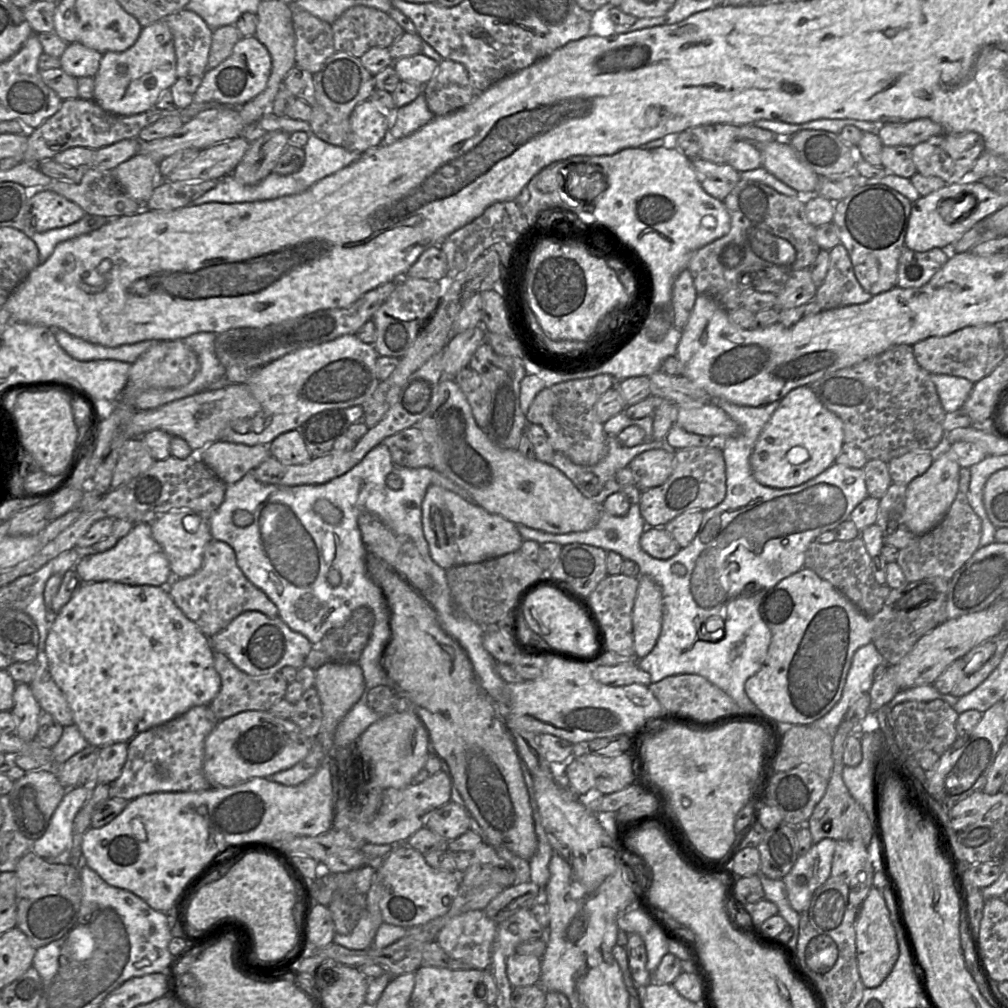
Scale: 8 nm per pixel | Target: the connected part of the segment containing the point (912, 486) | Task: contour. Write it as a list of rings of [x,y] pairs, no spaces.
[[[951,443],[936,448],[935,460],[922,475],[914,478],[906,489],[904,526],[916,535],[922,535],[936,527],[945,517],[959,489],[960,465],[950,451]]]

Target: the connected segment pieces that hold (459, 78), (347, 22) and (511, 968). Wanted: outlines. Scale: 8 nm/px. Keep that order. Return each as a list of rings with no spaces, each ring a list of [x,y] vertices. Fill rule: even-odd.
[[[443,59],[434,76],[423,86],[429,110],[435,116],[453,113],[472,102],[477,92],[461,63]]]
[[[353,6],[332,24],[334,47],[360,58],[373,47],[389,48],[405,31],[378,9]]]
[[[514,953],[506,960],[506,972],[513,987],[530,986],[540,982],[541,958]]]

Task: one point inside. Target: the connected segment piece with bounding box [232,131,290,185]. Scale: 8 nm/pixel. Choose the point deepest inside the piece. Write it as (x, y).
(266, 148)

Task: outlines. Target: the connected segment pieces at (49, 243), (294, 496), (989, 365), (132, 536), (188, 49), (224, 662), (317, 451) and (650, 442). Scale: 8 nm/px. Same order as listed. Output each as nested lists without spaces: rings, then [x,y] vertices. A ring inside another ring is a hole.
[[[86,214],[82,219],[71,225],[32,234],[32,240],[39,250],[39,264],[47,261],[59,243],[88,234],[118,218],[116,216]],[[91,220],[94,220],[92,225],[89,223]]]
[[[380,443],[348,472],[324,484],[297,486],[263,484],[255,478],[253,470],[249,471],[238,482],[226,484],[225,498],[222,504],[208,519],[212,539],[223,541],[232,547],[236,554],[237,565],[245,577],[262,590],[277,606],[279,617],[290,629],[304,635],[313,644],[313,648],[305,659],[305,666],[317,670],[328,661],[327,655],[319,646],[314,645],[320,643],[329,629],[342,626],[355,609],[365,607],[374,614],[372,633],[357,662],[363,671],[365,689],[357,703],[342,718],[334,733],[333,766],[336,765],[341,769],[346,768],[349,756],[361,734],[382,718],[369,708],[367,704],[368,692],[378,685],[388,685],[387,676],[382,668],[382,657],[391,636],[390,610],[381,588],[367,570],[366,558],[369,551],[362,540],[358,526],[358,517],[362,511],[374,514],[394,533],[406,535],[414,541],[427,564],[427,571],[432,577],[432,586],[420,594],[437,612],[443,629],[463,647],[479,683],[486,693],[496,704],[511,706],[508,683],[499,676],[495,669],[496,660],[483,647],[484,626],[457,611],[446,579],[446,570],[430,556],[429,544],[424,536],[422,525],[422,502],[430,485],[441,486],[458,494],[468,502],[477,504],[466,490],[434,468],[409,468],[394,465],[388,446]],[[392,471],[396,472],[403,480],[403,486],[400,489],[393,490],[386,485],[386,477]]]
[[[967,326],[946,336],[926,338],[913,345],[914,356],[930,374],[964,377],[975,384],[989,375],[1007,355],[999,326]]]
[[[150,523],[134,524],[128,534],[121,538],[111,549],[80,557],[75,571],[83,583],[114,581],[129,585],[152,585],[168,588],[172,580],[170,563],[161,546],[154,540]]]
[[[187,9],[168,15],[164,21],[173,36],[177,77],[203,76],[208,70],[213,29]]]
[[[215,651],[214,667],[221,678],[221,687],[209,705],[219,721],[244,711],[268,711],[284,698],[288,682],[280,671],[262,676],[250,676],[238,669],[226,655]]]
[[[363,405],[325,410],[309,418],[296,430],[300,432],[310,455],[321,457],[328,454],[336,439],[363,415]]]
[[[624,411],[616,414],[611,419],[609,419],[604,424],[604,431],[607,434],[607,455],[599,461],[597,464],[592,466],[577,465],[572,462],[566,455],[561,452],[555,452],[553,458],[551,459],[550,465],[559,469],[567,478],[569,478],[575,487],[588,499],[592,500],[598,505],[602,505],[606,498],[620,491],[621,486],[617,482],[615,474],[618,470],[627,467],[630,462],[639,454],[644,451],[652,449],[668,448],[666,446],[665,440],[654,440],[652,438],[653,433],[653,415],[648,415],[640,419],[629,418]],[[631,425],[639,426],[644,430],[646,435],[646,440],[644,443],[633,447],[622,446],[618,441],[618,434],[625,428]]]

